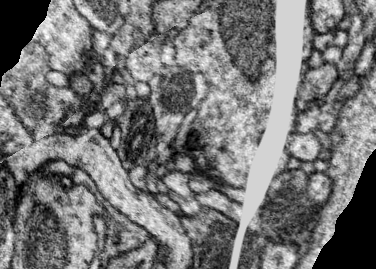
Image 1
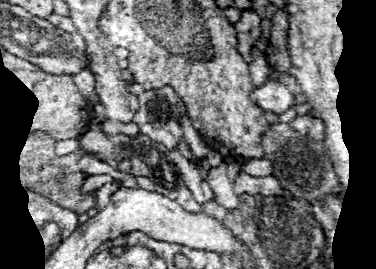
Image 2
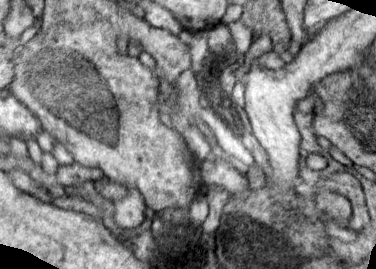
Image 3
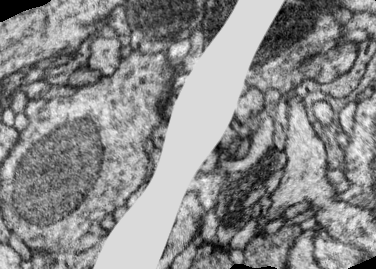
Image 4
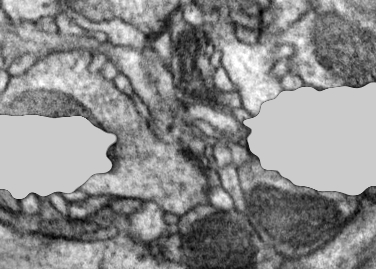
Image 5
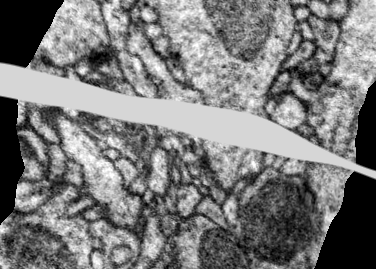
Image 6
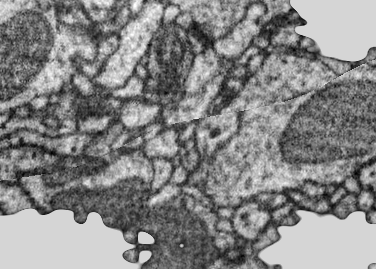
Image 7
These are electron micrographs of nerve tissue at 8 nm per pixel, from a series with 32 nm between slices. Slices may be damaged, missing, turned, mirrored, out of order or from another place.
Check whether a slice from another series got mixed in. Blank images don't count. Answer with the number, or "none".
none

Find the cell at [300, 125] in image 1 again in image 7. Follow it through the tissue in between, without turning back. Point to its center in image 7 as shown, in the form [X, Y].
[273, 199]

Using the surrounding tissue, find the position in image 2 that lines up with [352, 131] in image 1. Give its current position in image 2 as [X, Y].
[310, 60]

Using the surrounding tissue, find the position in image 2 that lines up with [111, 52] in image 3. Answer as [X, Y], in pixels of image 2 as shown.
[126, 43]

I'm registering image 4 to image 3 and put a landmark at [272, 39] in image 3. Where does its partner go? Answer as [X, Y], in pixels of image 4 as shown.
[280, 227]

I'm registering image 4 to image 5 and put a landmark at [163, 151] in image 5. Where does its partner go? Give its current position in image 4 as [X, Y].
[143, 122]

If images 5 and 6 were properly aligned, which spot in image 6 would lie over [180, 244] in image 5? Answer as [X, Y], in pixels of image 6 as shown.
[289, 175]

